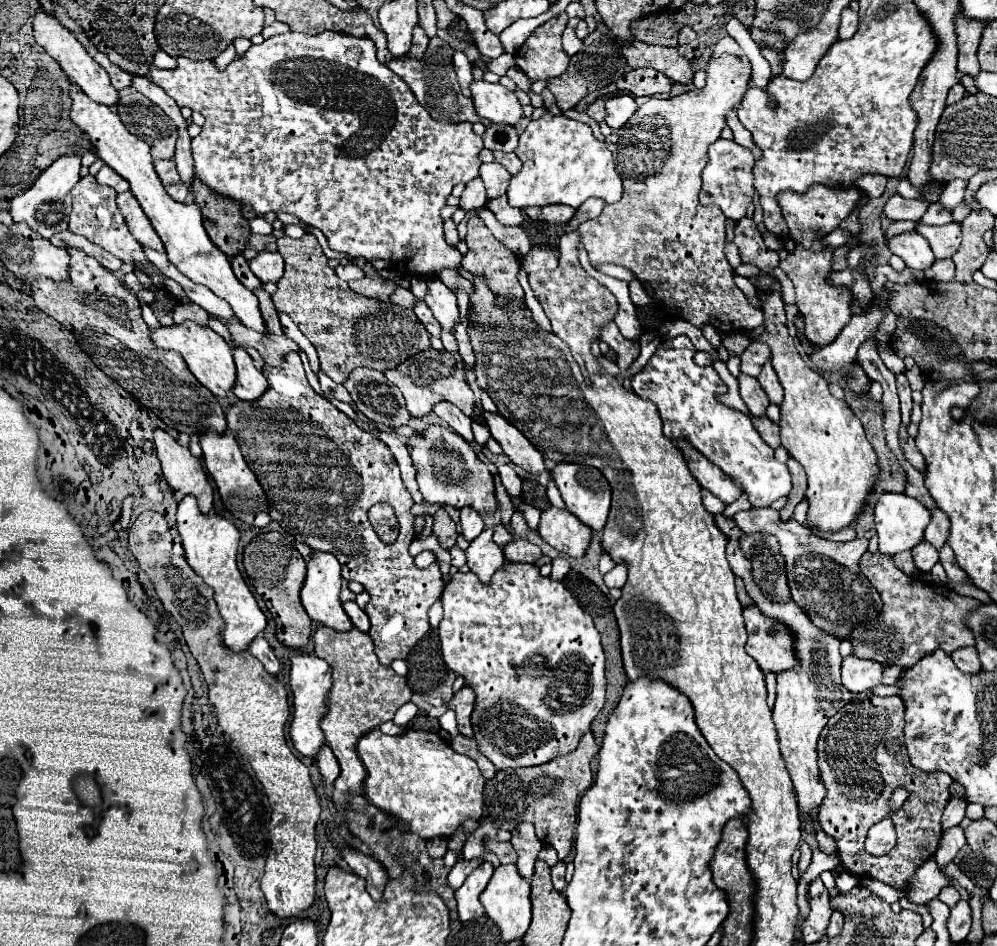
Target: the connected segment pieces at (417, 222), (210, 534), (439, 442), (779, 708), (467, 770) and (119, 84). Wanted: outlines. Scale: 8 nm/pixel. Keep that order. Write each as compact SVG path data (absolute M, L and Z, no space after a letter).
M325 31L319 35L305 35L305 33L285 33L275 35L271 39L265 39L261 45L251 45L243 59L233 61L225 71L219 71L213 61L191 61L185 57L177 59L177 69L165 71L151 67L149 79L159 85L169 97L177 101L179 107L187 105L193 111L199 111L205 117L203 131L195 137L191 143L193 159L195 159L195 175L211 187L215 193L229 197L243 205L253 205L259 215L269 211L285 211L297 215L303 223L317 227L327 237L327 243L333 251L347 255L347 257L363 257L367 261L371 259L387 259L391 261L395 271L409 273L409 277L415 275L437 275L443 269L455 269L463 255L449 247L443 237L443 219L439 217L439 211L445 207L447 197L451 195L451 189L457 183L469 183L471 179L479 177L479 151L483 149L483 139L473 133L471 123L439 123L431 119L431 115L417 103L413 91L407 87L399 75L395 75L391 69L387 69L383 63L375 57L375 45L369 39L359 39L353 35L339 35L333 31Z
M187 495L181 499L177 509L177 531L185 549L185 559L191 565L191 569L215 591L213 599L221 611L221 617L225 621L223 631L223 643L239 653L245 651L251 641L265 629L267 619L261 613L253 593L249 591L243 575L237 569L237 543L239 543L239 529L229 523L227 519L219 515L203 515L199 513L197 499Z
M431 427L425 435L411 437L411 445L413 445L411 447L413 463L417 467L419 491L423 493L423 499L427 503L441 503L441 505L447 503L457 509L471 505L479 513L495 511L497 499L495 499L493 479L485 463L473 453L473 449L465 439L459 439L459 435L455 435L453 431L447 431L445 427Z
M723 513L715 515L715 523L729 539L729 543L727 543L729 565L731 565L733 573L745 581L745 589L747 589L749 597L753 599L753 603L759 607L759 611L763 611L765 617L783 623L793 635L793 653L795 653L795 659L799 661L799 667L777 673L777 701L773 707L773 721L775 721L783 761L785 761L791 781L797 789L799 807L805 813L805 827L809 833L815 835L811 813L813 813L813 809L817 809L821 805L821 801L827 795L827 789L819 779L815 743L817 743L817 737L819 737L821 729L825 727L827 719L851 701L851 693L841 685L841 679L839 679L839 663L843 659L839 655L841 639L815 627L811 623L811 619L807 617L807 613L793 599L789 599L787 603L781 603L781 601L775 601L771 595L763 593L761 587L755 585L753 575L749 571L751 563L745 559L745 555L739 547L739 539L743 537L743 531L735 525L735 521L731 517L725 517Z
M373 729L361 737L361 741L357 743L357 753L367 771L367 777L363 781L365 797L375 807L393 813L419 837L451 837L465 819L481 819L485 779L477 769L477 763L473 759L467 759L465 755L455 753L451 745L443 741L437 733L409 729L405 731L405 735L391 737L381 733L381 729Z
M95 53L93 59L107 71L107 75L109 75L109 79L111 79L111 83L113 83L113 87L115 87L117 91L121 91L121 89L125 89L125 87L131 85L131 79L133 79L133 77L131 77L129 73L125 73L123 69L119 69L117 65L113 65L103 53Z

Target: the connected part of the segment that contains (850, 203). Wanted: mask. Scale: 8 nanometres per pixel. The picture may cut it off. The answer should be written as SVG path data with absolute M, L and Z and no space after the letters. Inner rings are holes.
M815 185L809 187L805 193L795 193L795 191L783 191L777 195L783 219L789 227L789 239L803 245L805 249L809 249L815 241L815 237L825 237L829 235L833 229L839 227L839 223L857 207L861 193L855 187L849 189L839 189L839 187L823 187L823 185Z

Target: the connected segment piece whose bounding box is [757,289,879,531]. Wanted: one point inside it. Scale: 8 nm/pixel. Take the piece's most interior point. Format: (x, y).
(822, 433)

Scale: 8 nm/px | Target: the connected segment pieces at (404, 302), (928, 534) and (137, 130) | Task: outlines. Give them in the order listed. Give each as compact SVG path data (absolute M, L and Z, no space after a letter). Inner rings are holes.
M397 287L395 291L393 291L393 295L391 295L391 301L395 303L395 305L401 305L401 307L413 307L415 305L415 295L411 293L411 291L407 291L407 289L401 289L401 287Z
M939 507L929 509L929 513L931 513L931 521L925 527L925 541L929 541L935 549L941 549L941 545L947 543L949 519L947 519L947 515Z
M133 91L121 95L117 113L123 125L137 137L143 137L151 145L153 159L171 159L175 155L177 127L175 123L145 95Z

